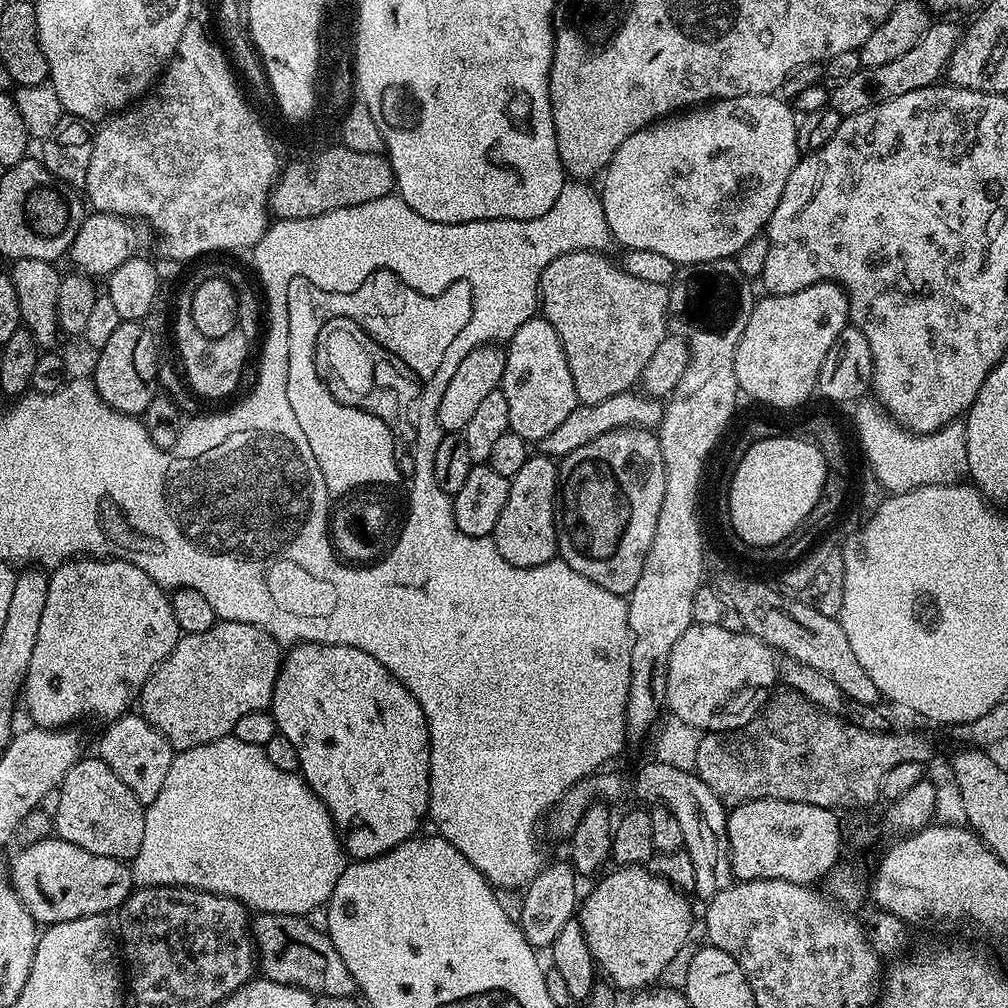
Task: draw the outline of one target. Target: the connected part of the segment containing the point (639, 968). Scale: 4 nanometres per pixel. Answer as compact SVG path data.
M616 866L613 867L613 872L605 878L601 884L596 884L592 888L592 893L588 897L583 897L582 903L578 908L578 919L582 930L586 934L586 942L590 946L590 954L592 959L595 960L597 969L601 973L606 975L607 983L611 984L613 988L617 990L623 990L623 988L636 988L632 990L644 990L649 986L655 985L657 981L663 977L666 966L670 966L670 958L674 958L674 954L678 954L678 950L682 950L689 943L688 935L692 932L692 904L687 895L681 892L675 884L672 884L668 880L658 878L654 873L649 872L647 867L644 866Z

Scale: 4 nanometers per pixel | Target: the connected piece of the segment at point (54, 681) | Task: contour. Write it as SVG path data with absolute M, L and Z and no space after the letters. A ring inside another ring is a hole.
M77 558L59 564L57 568L51 569L48 577L46 607L42 609L42 619L38 622L38 642L34 642L34 654L30 654L28 670L24 674L22 685L22 704L24 700L29 714L32 715L31 723L37 728L63 730L80 722L76 720L104 720L103 722L117 720L118 717L125 715L131 709L128 708L131 704L133 707L137 703L139 694L144 689L144 684L150 678L150 674L176 649L176 644L181 635L181 628L174 618L169 593L159 584L154 583L142 570L138 570L138 566L134 566L125 560L107 558Z

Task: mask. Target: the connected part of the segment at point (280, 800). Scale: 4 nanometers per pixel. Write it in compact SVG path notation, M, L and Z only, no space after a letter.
M234 735L223 736L220 740L214 742L206 742L206 746L194 746L193 748L185 748L177 751L172 757L172 765L170 771L166 774L166 782L162 782L162 790L158 794L158 798L154 798L154 802L147 805L144 813L144 829L142 830L142 846L138 849L138 854L132 861L130 861L130 867L132 869L133 881L141 888L153 888L154 886L182 886L183 888L197 888L198 890L206 890L210 894L222 894L223 896L229 896L235 900L241 900L244 907L249 910L255 910L257 913L272 913L296 915L307 917L310 912L315 908L323 909L329 898L334 894L334 886L338 886L338 878L342 878L346 867L346 853L343 844L340 843L340 835L336 832L336 824L332 820L332 814L328 811L328 807L322 803L318 798L318 794L314 794L314 790L311 786L304 781L303 776L295 772L287 772L286 770L278 770L278 766L273 766L270 762L270 758L266 758L266 754L262 748L258 746L250 746L246 742L238 742L238 738Z

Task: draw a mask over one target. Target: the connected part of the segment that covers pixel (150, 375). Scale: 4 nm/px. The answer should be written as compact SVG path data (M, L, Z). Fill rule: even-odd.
M122 322L118 330L98 349L94 383L102 402L106 402L115 412L139 417L150 406L158 394L157 376L162 365L156 361L157 337L144 328L140 322Z

